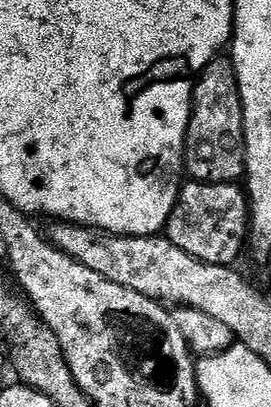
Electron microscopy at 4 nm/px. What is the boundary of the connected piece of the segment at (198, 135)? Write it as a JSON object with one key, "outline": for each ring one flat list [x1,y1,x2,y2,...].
{"outline":[[218,56,205,68,194,83,192,115,184,141,184,169,193,182,236,182,244,178,244,113,240,107,240,90,236,86,236,73,227,57]]}

